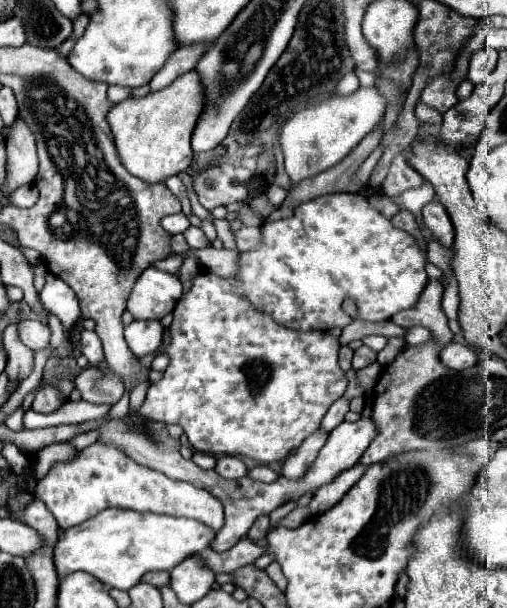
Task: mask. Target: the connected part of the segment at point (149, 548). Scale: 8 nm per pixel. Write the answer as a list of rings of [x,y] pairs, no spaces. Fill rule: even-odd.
[[[103,510],[95,518],[65,530],[57,540],[53,560],[59,578],[83,570],[99,578],[103,584],[119,590],[135,586],[145,572],[167,570],[171,572],[185,558],[199,554],[215,538],[203,522],[191,518],[175,518],[161,514],[139,514],[131,510]]]

